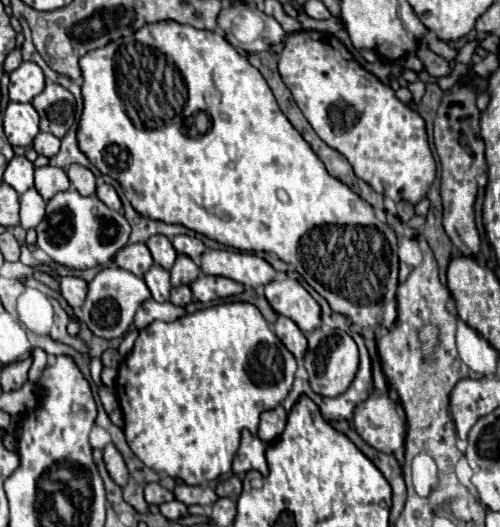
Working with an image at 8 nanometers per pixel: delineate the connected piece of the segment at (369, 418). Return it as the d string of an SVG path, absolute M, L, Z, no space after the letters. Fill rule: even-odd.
M369 394L367 400L363 400L361 404L355 406L353 412L353 426L357 430L357 434L375 450L379 452L389 452L395 454L399 448L403 448L405 444L405 420L401 418L399 410L397 410L397 402L389 396L379 396L379 394Z

